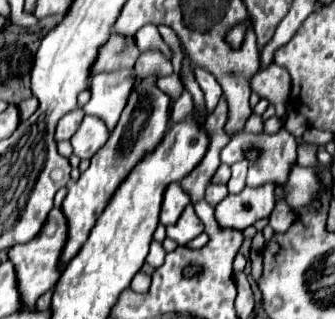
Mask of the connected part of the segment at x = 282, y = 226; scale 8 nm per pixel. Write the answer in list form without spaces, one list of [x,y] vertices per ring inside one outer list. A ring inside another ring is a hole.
[[[279,202],[273,214],[269,216],[269,224],[273,226],[275,232],[285,232],[291,222],[293,222],[293,212],[289,210],[289,206],[285,206],[285,202]]]

